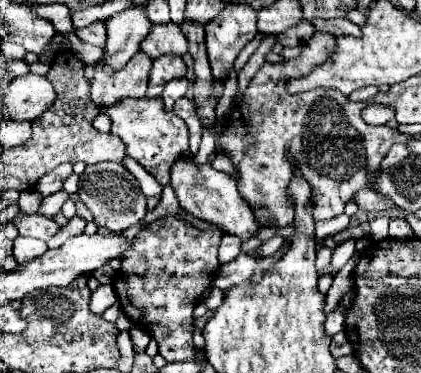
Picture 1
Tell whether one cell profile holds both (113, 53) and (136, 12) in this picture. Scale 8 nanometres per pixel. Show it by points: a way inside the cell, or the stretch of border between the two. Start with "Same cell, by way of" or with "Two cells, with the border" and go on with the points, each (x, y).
Same cell, by way of (122, 33)

